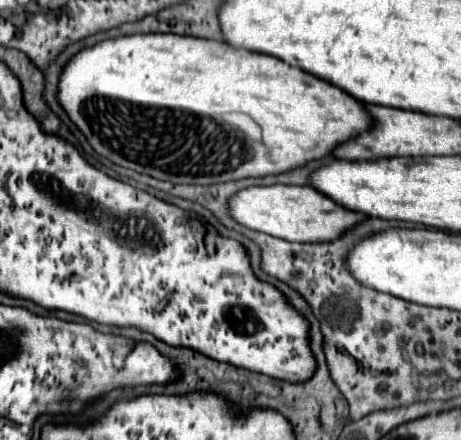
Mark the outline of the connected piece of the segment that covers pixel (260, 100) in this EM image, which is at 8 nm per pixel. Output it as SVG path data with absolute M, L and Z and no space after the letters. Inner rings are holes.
M178 34L118 36L82 48L62 68L56 100L100 156L174 184L216 184L286 172L330 154L338 140L346 140L350 132L366 124L362 102L316 76L290 68L274 56L242 52L222 40ZM238 114L246 114L260 128L258 140L248 138L240 126L230 122Z

